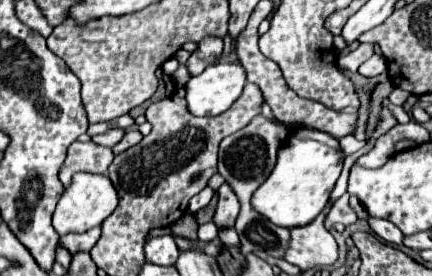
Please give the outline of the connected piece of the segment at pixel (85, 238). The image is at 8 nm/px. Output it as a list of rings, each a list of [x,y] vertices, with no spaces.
[[[93,227],[85,233],[67,233],[59,239],[59,245],[63,249],[67,249],[71,255],[75,255],[79,251],[91,251],[91,247],[97,243],[99,235],[101,235],[99,227]]]

